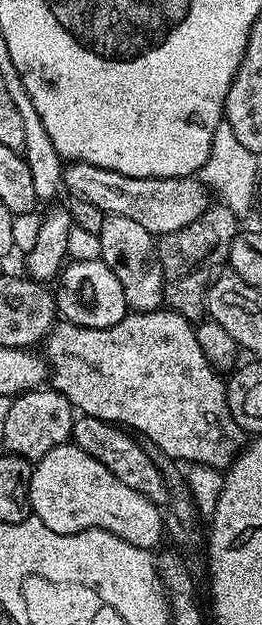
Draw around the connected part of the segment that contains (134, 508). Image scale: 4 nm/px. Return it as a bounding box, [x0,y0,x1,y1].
[29,442,163,549]

